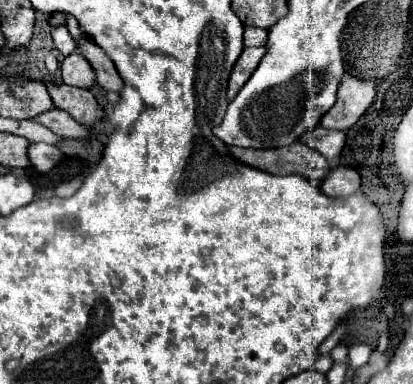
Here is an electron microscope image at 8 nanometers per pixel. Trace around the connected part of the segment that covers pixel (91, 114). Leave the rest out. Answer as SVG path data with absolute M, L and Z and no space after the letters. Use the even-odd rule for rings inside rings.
M46 83L48 93L58 109L70 113L78 123L86 127L94 127L104 119L104 109L96 103L94 95L88 89L70 87L70 85L52 85Z

